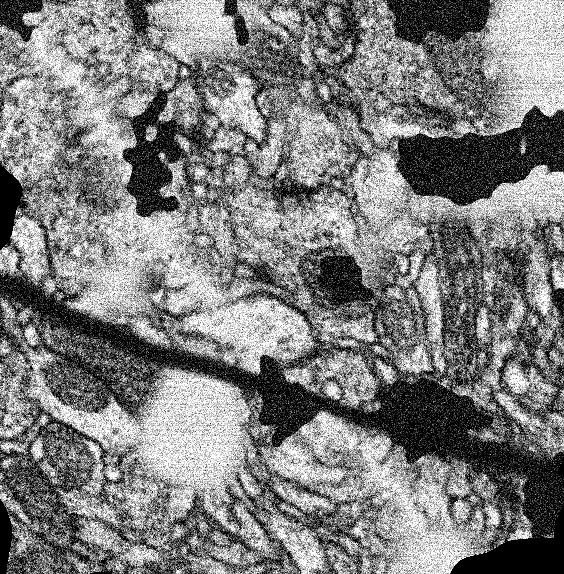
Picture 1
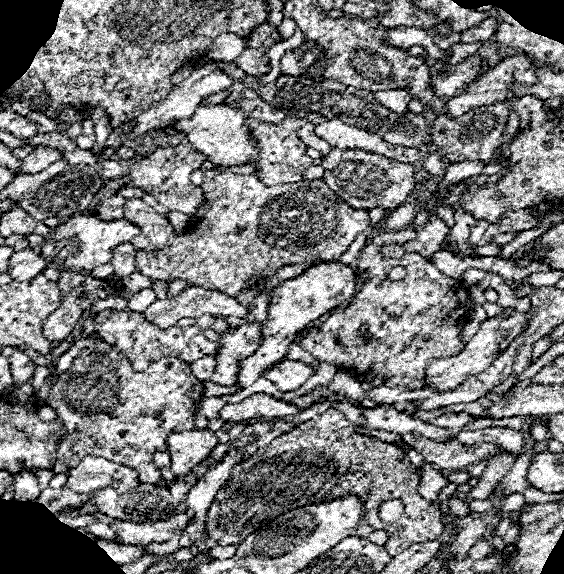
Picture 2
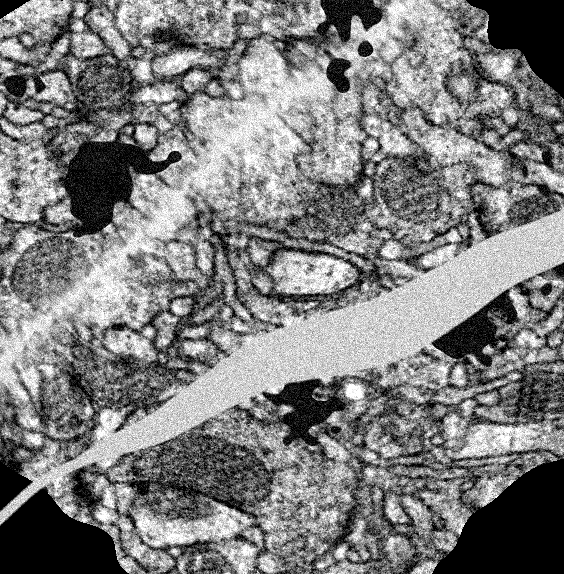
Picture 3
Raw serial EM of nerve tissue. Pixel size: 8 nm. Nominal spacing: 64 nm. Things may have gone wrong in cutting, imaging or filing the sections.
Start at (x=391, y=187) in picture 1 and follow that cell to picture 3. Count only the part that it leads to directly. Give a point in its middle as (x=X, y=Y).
(x=263, y=70)

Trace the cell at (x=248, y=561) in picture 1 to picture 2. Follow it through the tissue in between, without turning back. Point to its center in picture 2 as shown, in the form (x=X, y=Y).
(x=499, y=465)

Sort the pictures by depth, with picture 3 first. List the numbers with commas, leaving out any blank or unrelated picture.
3, 2, 1

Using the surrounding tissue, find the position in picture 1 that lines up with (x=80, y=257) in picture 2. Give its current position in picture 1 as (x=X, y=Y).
(x=212, y=93)

